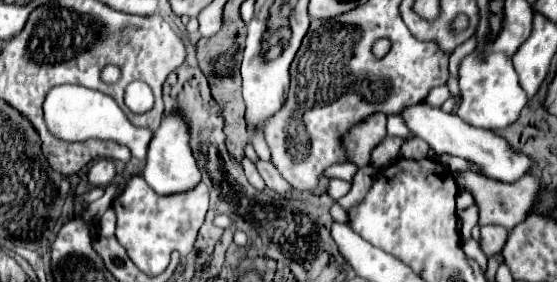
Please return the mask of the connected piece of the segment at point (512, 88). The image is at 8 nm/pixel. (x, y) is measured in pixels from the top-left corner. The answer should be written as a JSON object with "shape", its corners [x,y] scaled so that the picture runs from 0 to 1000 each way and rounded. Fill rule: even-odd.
{"shape":[[[844,188],[826,223],[826,323],[829,372],[822,387],[822,415],[837,436],[865,457],[905,457],[934,415],[934,394],[944,372],[944,330],[930,301],[930,266],[919,238],[919,209],[905,188],[883,188],[873,209]]]}

